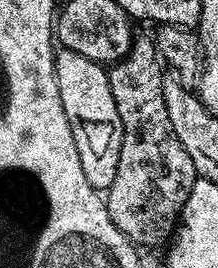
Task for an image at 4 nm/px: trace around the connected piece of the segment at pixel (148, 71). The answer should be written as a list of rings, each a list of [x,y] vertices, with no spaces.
[[[137,35],[128,53],[108,68],[110,94],[114,94],[114,106],[118,106],[118,118],[124,133],[118,154],[118,174],[114,174],[114,182],[110,182],[106,190],[106,203],[114,226],[118,226],[124,237],[141,249],[169,243],[180,212],[186,206],[186,198],[198,178],[194,162],[190,162],[190,154],[186,154],[186,146],[178,142],[178,134],[174,134],[174,126],[170,126],[170,114],[166,114],[165,79],[166,68],[156,53],[156,41],[151,35]]]

